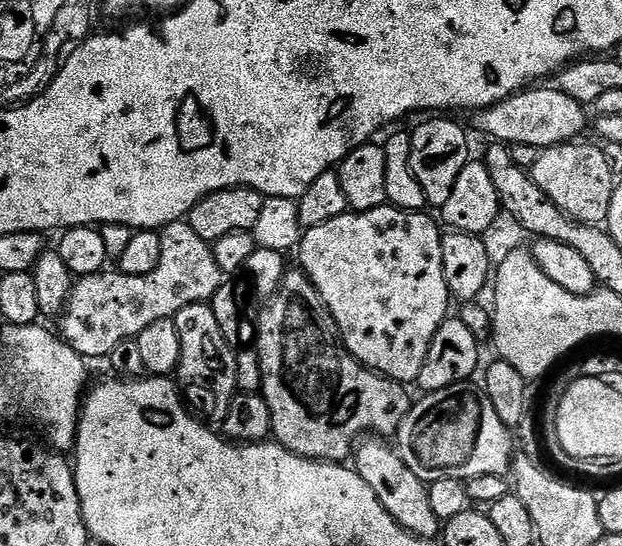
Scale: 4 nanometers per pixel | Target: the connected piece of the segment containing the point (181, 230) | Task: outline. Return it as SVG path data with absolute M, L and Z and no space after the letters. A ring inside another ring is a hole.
M179 221L169 223L161 228L162 244L160 245L160 265L152 269L152 273L144 273L144 277L123 275L117 269L103 269L97 275L84 275L75 282L70 300L66 302L66 309L60 316L60 334L64 342L70 346L77 355L87 361L93 359L105 360L125 339L137 339L148 325L161 319L173 319L180 309L197 303L210 303L215 293L222 288L224 276L220 265L216 265L216 257L211 244L204 241L190 227L189 222Z

